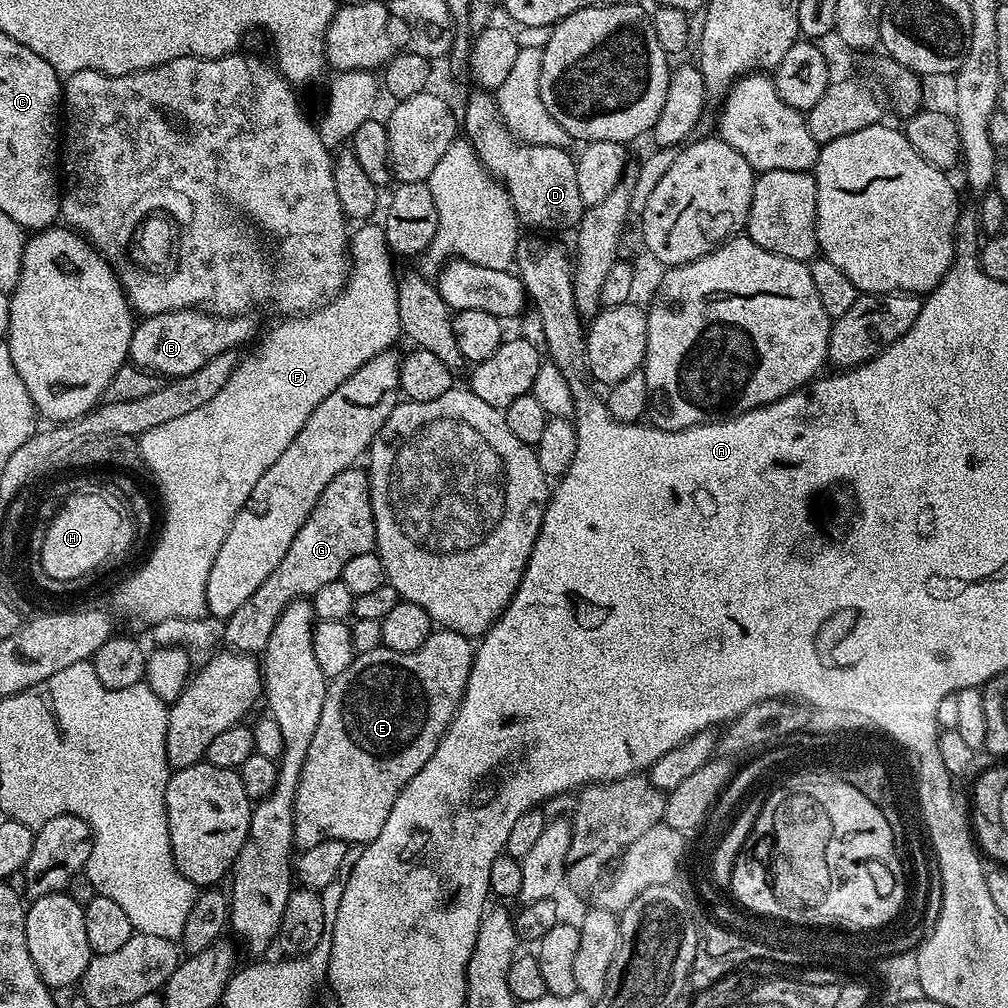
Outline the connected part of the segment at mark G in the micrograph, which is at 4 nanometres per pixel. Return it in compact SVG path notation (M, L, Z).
M353 466L342 470L342 474L334 474L330 478L330 486L322 490L322 498L310 510L310 518L302 522L302 530L294 534L294 542L290 542L290 550L278 566L274 566L274 574L230 614L225 624L223 643L231 651L249 654L263 653L270 642L270 630L274 630L274 622L286 610L292 600L310 598L326 582L340 579L342 566L350 562L358 554L373 551L376 546L374 530L374 510L370 498L368 474L363 467Z

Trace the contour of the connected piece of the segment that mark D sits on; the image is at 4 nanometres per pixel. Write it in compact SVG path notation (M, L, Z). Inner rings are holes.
M476 90L469 98L464 116L462 112L462 132L485 170L506 190L516 211L516 219L525 229L540 234L560 234L556 232L563 228L575 229L586 202L582 194L578 194L576 162L569 149L525 144L523 140L517 140L504 125L493 93L488 90Z

